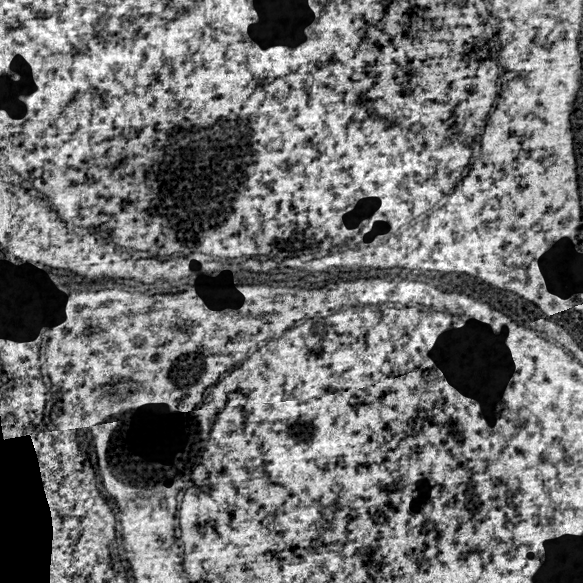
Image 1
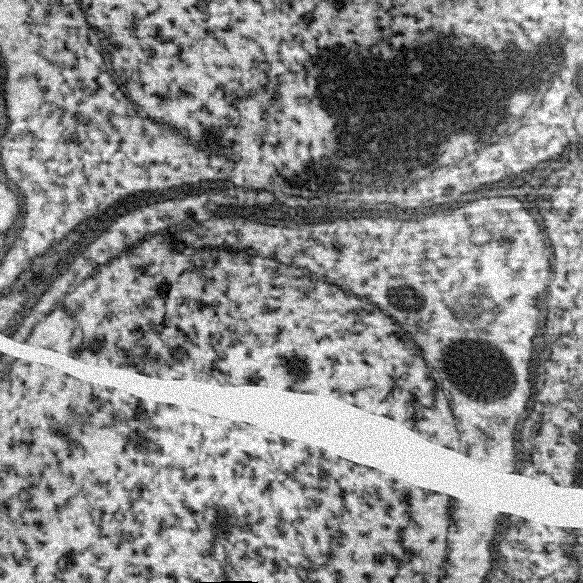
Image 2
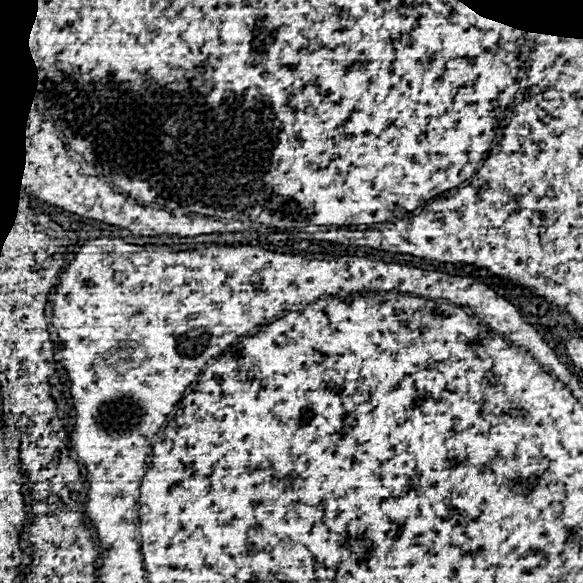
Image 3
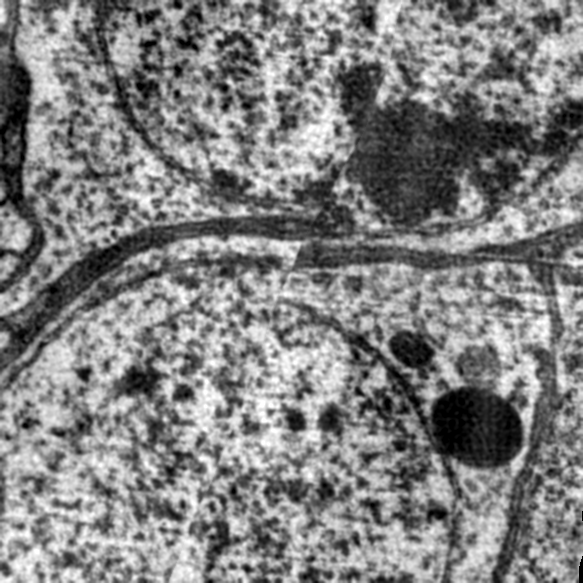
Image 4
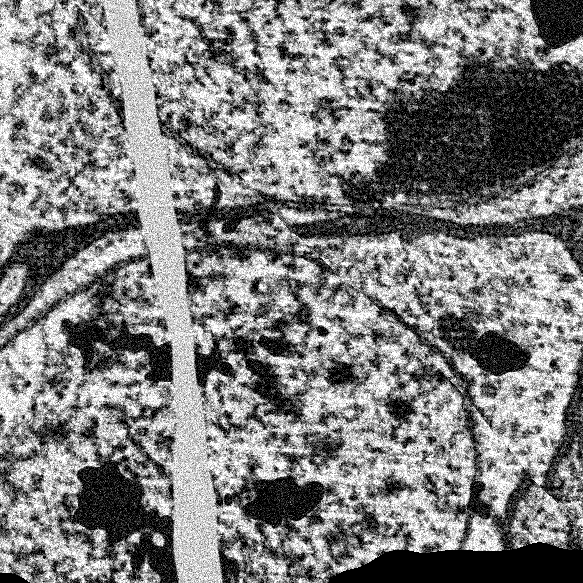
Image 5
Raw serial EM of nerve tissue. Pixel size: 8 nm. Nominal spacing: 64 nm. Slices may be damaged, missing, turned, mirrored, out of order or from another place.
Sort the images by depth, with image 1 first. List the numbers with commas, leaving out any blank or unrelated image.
1, 4, 2, 3, 5

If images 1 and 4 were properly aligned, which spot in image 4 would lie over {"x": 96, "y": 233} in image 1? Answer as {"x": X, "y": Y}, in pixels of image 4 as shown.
{"x": 499, "y": 208}

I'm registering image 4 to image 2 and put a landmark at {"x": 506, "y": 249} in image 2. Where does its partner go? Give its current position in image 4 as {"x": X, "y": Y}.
{"x": 511, "y": 310}

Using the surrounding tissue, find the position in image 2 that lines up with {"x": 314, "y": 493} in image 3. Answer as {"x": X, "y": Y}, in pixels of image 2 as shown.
{"x": 276, "y": 478}

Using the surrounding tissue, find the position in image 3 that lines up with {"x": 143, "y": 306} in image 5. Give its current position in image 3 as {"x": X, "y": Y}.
{"x": 448, "y": 352}

